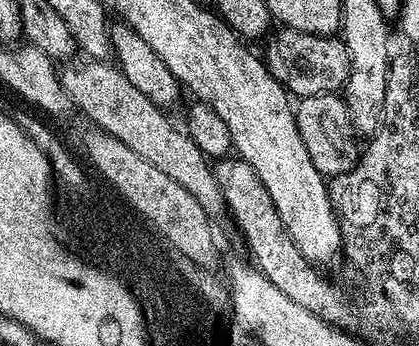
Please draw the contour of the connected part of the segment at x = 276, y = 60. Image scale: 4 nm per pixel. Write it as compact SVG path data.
M287 27L279 31L281 33L273 32L267 38L269 41L266 64L274 79L278 79L289 94L302 98L330 93L339 90L348 80L350 72L348 49L339 36L319 37L313 33L303 33Z

